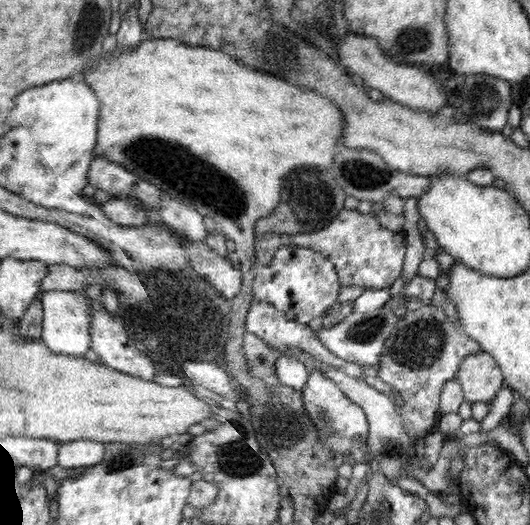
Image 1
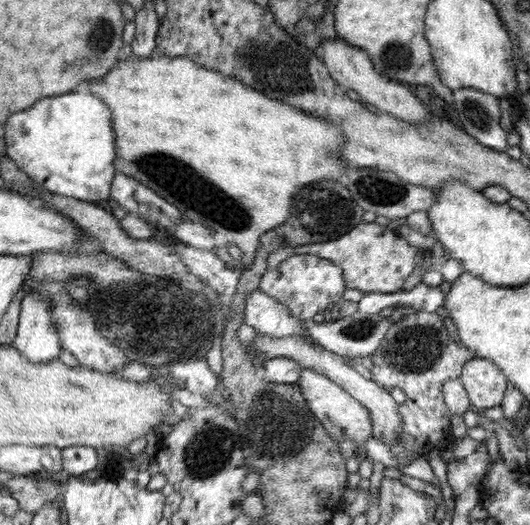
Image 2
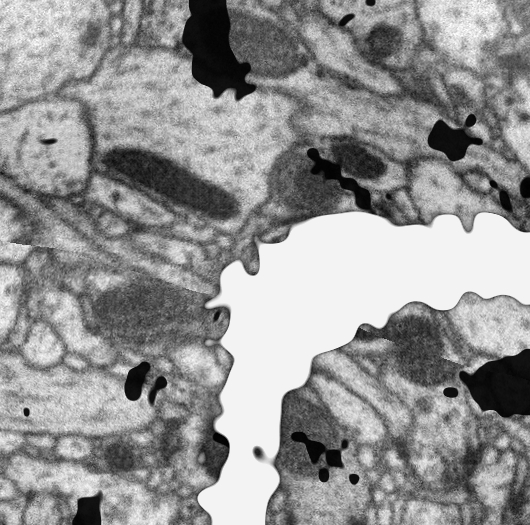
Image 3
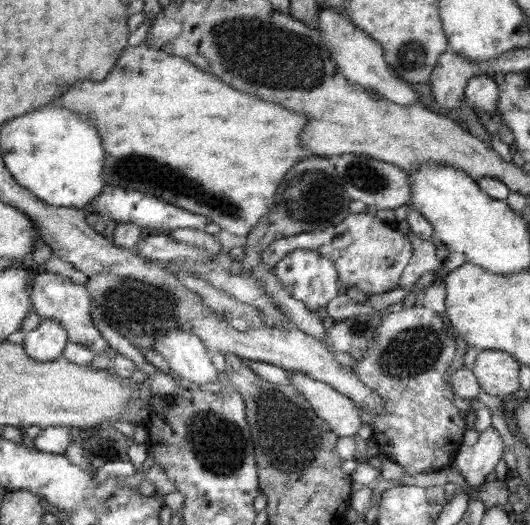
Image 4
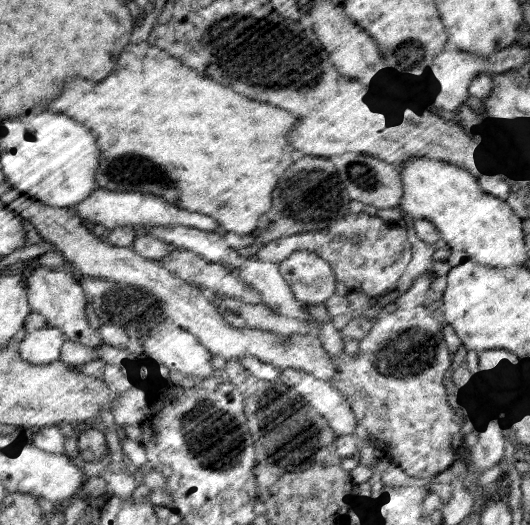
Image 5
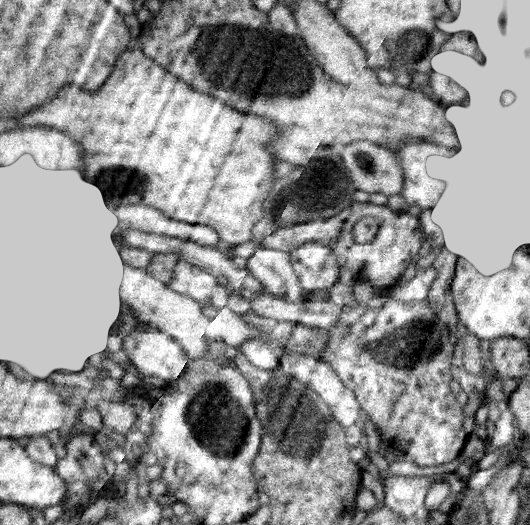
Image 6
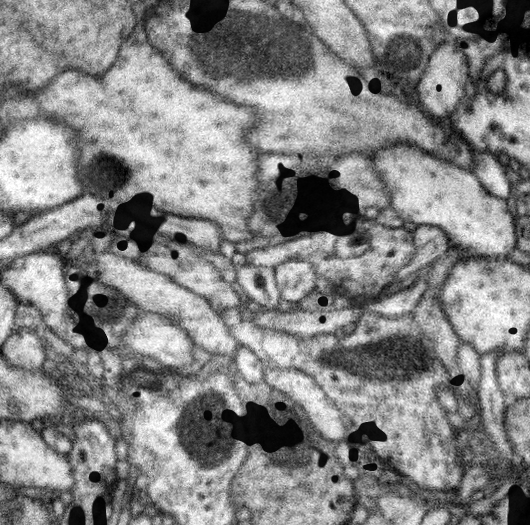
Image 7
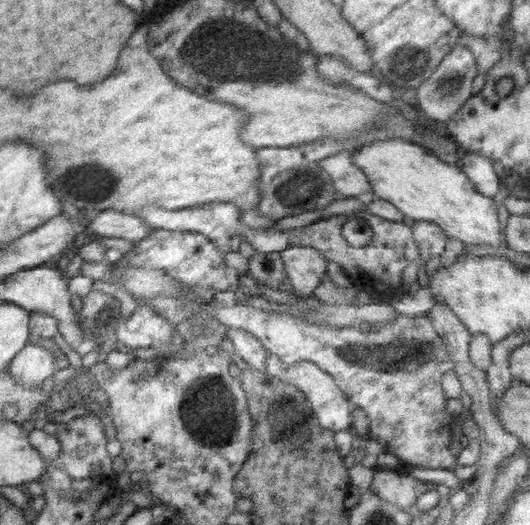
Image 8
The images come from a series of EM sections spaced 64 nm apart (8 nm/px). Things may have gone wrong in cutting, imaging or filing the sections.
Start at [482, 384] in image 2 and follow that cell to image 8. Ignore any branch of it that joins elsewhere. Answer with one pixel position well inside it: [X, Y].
[527, 365]

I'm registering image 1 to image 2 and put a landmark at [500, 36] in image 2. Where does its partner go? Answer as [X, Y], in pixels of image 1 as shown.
[521, 17]

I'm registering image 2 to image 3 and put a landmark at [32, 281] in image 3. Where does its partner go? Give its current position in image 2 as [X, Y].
[30, 272]

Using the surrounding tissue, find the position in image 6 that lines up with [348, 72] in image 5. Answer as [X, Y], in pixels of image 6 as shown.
[341, 83]

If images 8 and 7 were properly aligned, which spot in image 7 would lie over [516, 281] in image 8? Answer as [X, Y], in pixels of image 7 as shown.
[513, 281]

